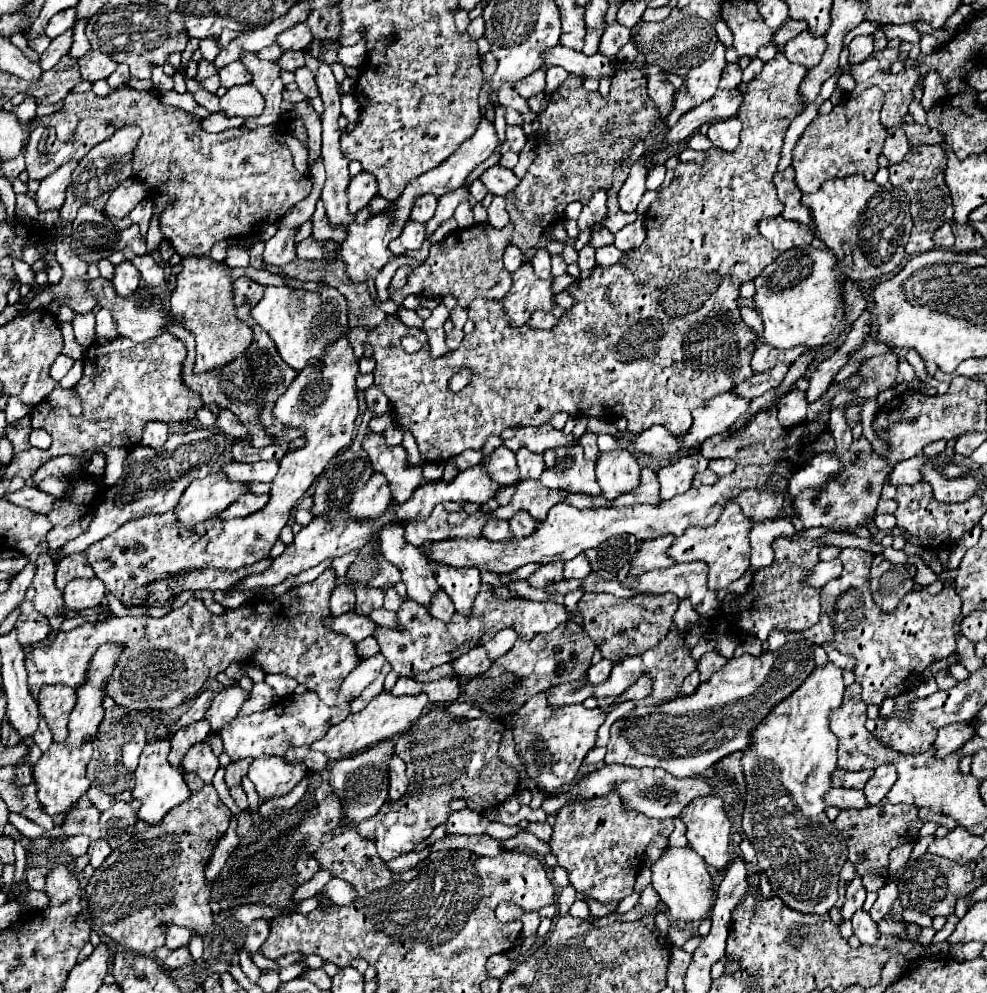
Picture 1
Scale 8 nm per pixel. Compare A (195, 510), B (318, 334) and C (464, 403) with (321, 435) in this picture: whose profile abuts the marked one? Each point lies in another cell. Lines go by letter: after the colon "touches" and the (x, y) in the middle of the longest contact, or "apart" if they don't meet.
A: touches (190, 525)
B: touches (321, 353)
C: touches (352, 349)

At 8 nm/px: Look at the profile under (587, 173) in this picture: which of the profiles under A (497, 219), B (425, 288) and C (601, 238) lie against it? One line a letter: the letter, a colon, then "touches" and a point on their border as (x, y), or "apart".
A: touches (506, 209)
B: touches (511, 233)
C: apart

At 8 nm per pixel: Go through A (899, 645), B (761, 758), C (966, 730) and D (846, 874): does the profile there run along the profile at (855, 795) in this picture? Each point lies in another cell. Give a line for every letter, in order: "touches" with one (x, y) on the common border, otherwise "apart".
A: apart
B: touches (825, 797)
C: apart
D: apart

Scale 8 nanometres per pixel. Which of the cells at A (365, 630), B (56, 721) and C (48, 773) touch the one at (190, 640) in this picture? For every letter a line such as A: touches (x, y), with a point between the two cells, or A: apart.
A: touches (338, 632)
B: touches (54, 683)
C: touches (113, 665)

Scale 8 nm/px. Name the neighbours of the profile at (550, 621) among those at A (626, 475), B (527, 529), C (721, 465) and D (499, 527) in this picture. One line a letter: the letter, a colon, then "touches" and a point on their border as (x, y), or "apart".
A: apart
B: apart
C: apart
D: apart

